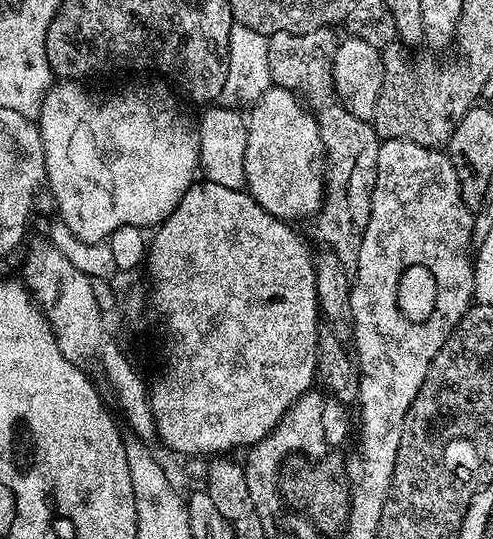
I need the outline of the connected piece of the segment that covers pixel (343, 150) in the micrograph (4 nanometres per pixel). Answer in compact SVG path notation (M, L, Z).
M333 27L318 28L314 32L278 32L268 39L268 59L270 60L270 76L273 86L281 86L301 99L318 124L320 139L324 145L323 157L328 162L328 171L322 174L324 183L324 200L319 214L315 215L316 232L329 251L336 254L338 260L348 272L355 271L358 252L362 252L362 236L366 232L366 224L370 224L370 208L374 196L374 180L378 176L378 148L381 139L371 122L358 120L340 102L332 79L334 52L338 41L337 31Z

